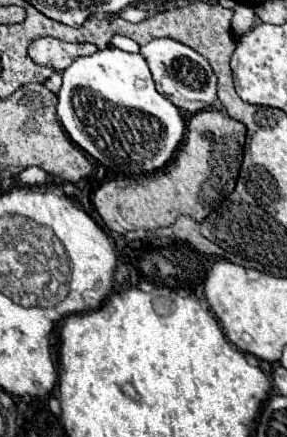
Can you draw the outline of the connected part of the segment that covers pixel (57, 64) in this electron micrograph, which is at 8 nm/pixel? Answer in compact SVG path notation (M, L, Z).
M42 36L30 42L28 54L40 66L50 66L54 72L62 74L76 58L90 56L98 48L94 44L68 44L52 36Z

